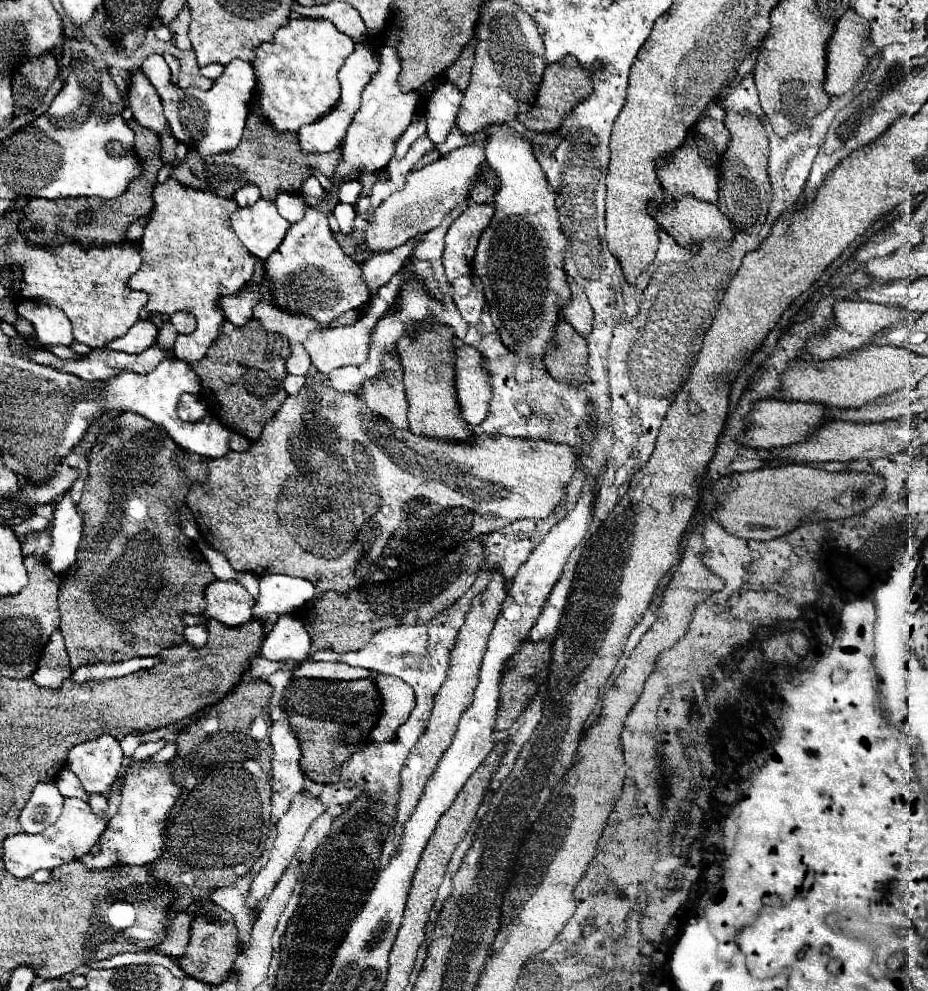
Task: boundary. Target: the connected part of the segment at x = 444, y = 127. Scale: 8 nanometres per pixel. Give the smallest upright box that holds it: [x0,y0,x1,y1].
[426,83,462,145]

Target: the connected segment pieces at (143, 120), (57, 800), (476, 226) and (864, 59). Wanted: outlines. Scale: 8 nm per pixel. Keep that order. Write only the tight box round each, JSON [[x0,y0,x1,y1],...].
[[128,71,168,125],[20,781,64,833],[444,205,494,281],[824,11,876,95]]

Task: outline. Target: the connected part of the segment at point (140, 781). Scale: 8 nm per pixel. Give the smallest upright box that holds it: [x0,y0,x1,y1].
[80,763,182,871]

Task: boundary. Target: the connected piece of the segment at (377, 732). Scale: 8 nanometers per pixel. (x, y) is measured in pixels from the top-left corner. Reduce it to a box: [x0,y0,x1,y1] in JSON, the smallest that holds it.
[370,675,416,743]

